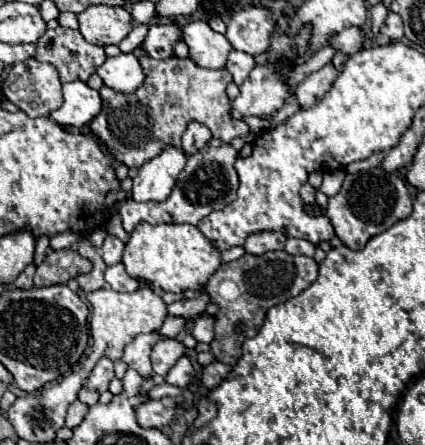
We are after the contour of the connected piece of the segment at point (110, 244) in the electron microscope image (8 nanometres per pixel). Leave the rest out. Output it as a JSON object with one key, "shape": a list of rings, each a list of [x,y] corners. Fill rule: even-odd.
{"shape":[[[108,235],[104,239],[104,247],[102,247],[102,259],[106,261],[106,265],[116,265],[122,257],[122,251],[124,251],[124,241],[114,237],[114,235]]]}

